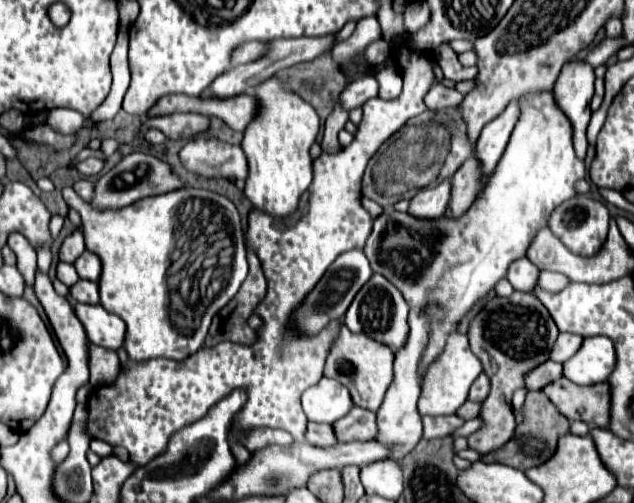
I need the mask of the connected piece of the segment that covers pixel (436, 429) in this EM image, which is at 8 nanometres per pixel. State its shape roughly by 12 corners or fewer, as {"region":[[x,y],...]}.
{"region":[[424,416],[426,440],[448,436],[464,424],[458,416]]}

